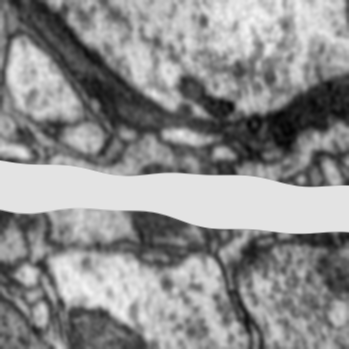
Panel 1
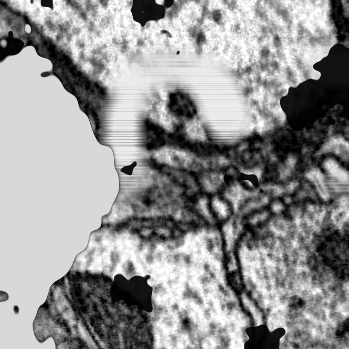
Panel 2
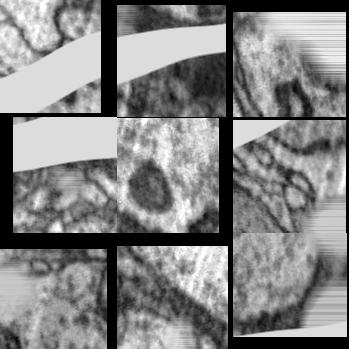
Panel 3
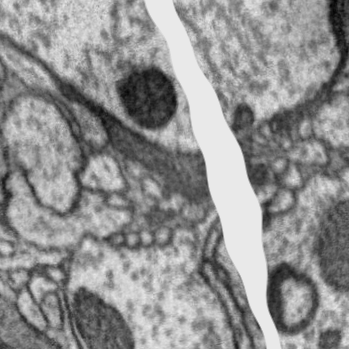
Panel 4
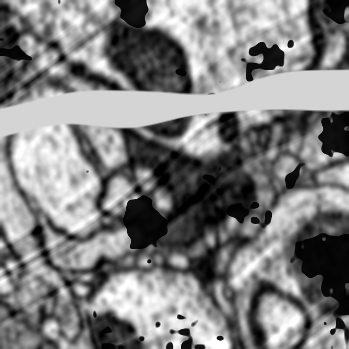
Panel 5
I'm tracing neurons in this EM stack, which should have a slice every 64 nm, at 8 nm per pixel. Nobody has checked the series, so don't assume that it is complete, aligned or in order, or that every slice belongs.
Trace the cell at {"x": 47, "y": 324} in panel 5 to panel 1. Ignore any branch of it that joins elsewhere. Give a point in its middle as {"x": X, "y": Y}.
{"x": 42, "y": 312}

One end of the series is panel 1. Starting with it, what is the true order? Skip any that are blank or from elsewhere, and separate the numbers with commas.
1, 2, 3, 4, 5

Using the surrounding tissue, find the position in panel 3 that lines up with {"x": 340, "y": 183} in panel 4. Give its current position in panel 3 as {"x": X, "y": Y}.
{"x": 105, "y": 216}

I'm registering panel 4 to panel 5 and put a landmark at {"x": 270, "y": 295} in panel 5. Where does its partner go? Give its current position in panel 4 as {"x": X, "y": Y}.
{"x": 283, "y": 269}

